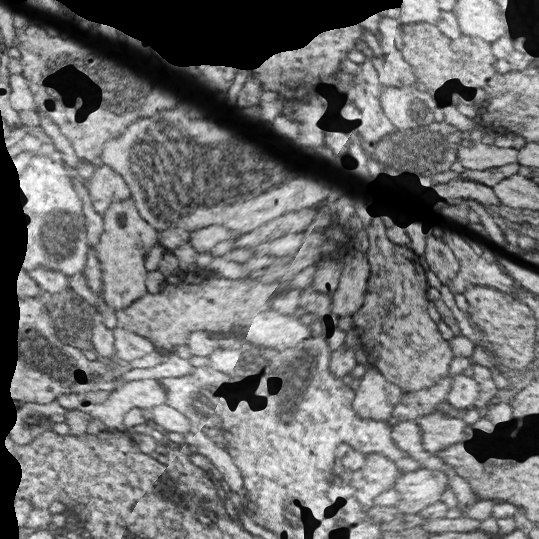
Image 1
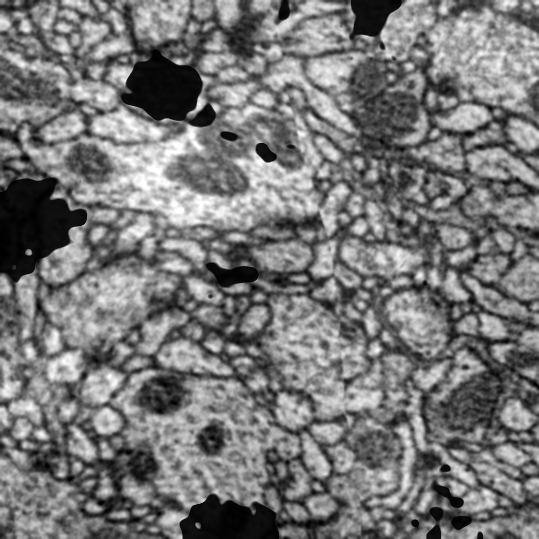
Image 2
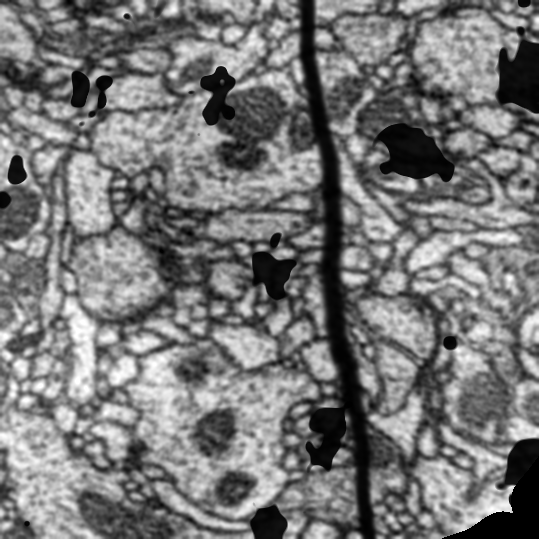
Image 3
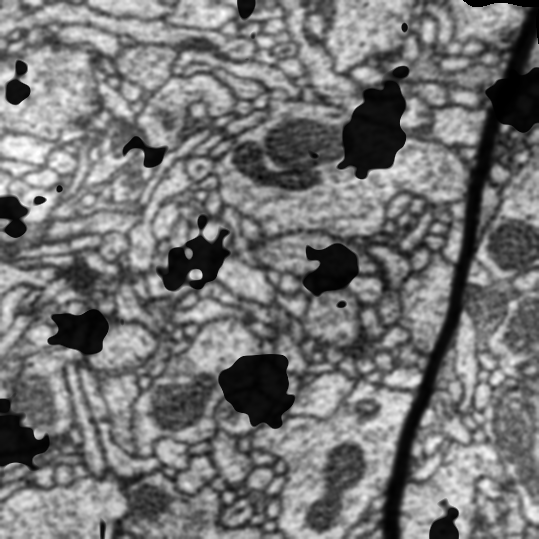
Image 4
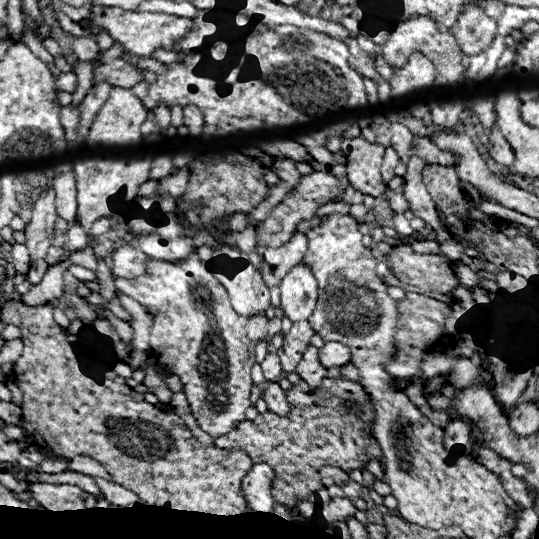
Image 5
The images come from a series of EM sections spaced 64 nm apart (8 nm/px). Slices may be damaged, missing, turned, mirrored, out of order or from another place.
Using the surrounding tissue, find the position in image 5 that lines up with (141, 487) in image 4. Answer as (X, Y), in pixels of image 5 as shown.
(366, 401)

